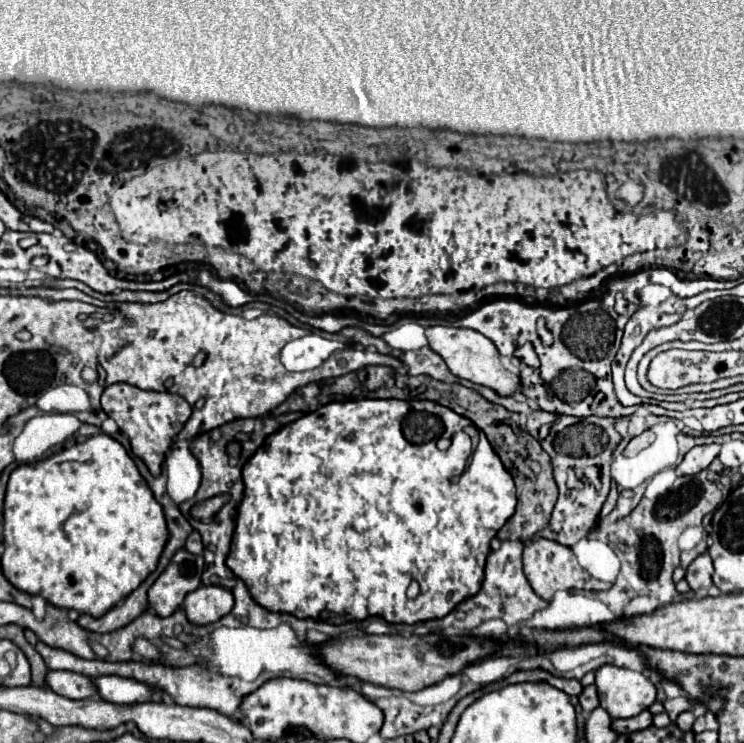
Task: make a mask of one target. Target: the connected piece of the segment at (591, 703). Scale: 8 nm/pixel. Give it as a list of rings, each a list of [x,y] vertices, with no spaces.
[[[592,684],[592,686],[586,686],[584,690],[582,690],[582,694],[578,696],[578,700],[580,700],[580,706],[582,706],[582,712],[584,714],[590,714],[596,706],[598,706],[598,694],[596,694],[596,686]]]

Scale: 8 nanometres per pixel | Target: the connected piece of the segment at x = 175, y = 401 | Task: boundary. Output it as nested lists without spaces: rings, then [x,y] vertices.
[[[124,382],[112,384],[102,392],[102,408],[120,426],[120,430],[130,438],[132,452],[144,460],[152,476],[160,476],[164,454],[168,452],[172,438],[184,428],[184,424],[188,422],[192,414],[190,404],[178,394],[148,392],[148,390],[140,390]]]

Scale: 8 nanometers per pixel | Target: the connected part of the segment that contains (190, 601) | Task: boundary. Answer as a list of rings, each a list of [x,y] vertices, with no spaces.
[[[200,586],[184,598],[184,612],[188,620],[196,626],[206,626],[218,622],[234,606],[234,596],[230,590],[220,586]]]

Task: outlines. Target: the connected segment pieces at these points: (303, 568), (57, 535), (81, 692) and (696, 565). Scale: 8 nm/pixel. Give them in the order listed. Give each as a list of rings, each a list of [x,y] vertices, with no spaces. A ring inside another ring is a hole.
[[[356,400],[356,402],[330,402],[316,412],[310,412],[296,422],[280,428],[256,450],[256,454],[244,464],[244,498],[238,508],[236,530],[232,538],[232,548],[226,560],[226,566],[248,586],[252,598],[272,610],[286,612],[296,618],[312,618],[328,624],[344,622],[362,622],[370,616],[380,616],[388,624],[418,624],[434,618],[444,618],[450,614],[462,600],[474,596],[480,590],[484,578],[484,564],[490,552],[490,540],[506,524],[506,520],[516,512],[516,488],[512,476],[502,466],[498,454],[492,450],[484,432],[476,428],[468,418],[458,416],[446,406],[428,400]],[[448,438],[452,444],[448,450],[438,450],[436,440]],[[322,578],[320,592],[310,598],[310,580]],[[416,580],[420,584],[420,594],[410,600],[406,598],[408,584]]]
[[[96,434],[46,460],[18,466],[8,480],[2,526],[2,572],[6,580],[30,596],[42,596],[56,608],[90,616],[104,616],[108,608],[136,590],[156,570],[168,540],[162,506],[156,502],[126,448],[108,434]]]
[[[50,672],[46,678],[48,686],[52,692],[72,698],[72,700],[84,700],[84,698],[92,698],[98,696],[96,688],[92,688],[92,680],[84,674],[76,674],[76,672]]]
[[[700,554],[686,570],[686,580],[692,590],[710,588],[712,586],[712,558],[706,554]]]

